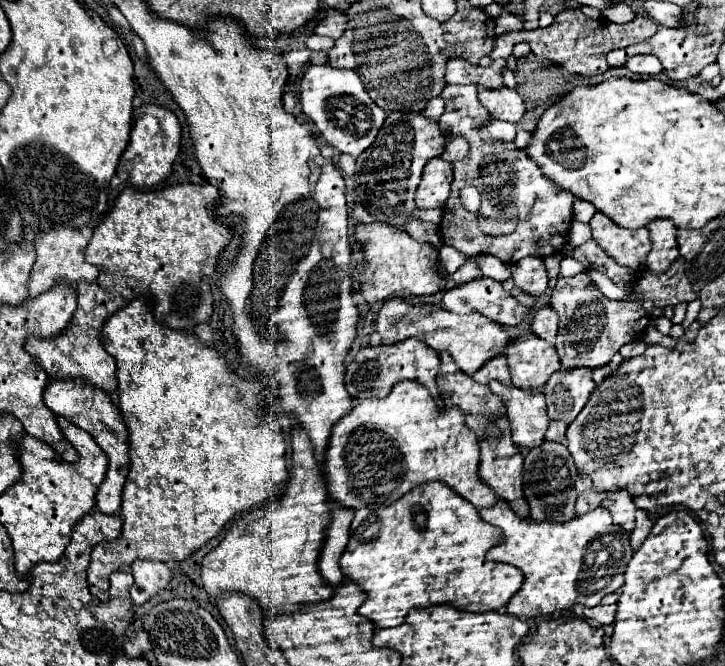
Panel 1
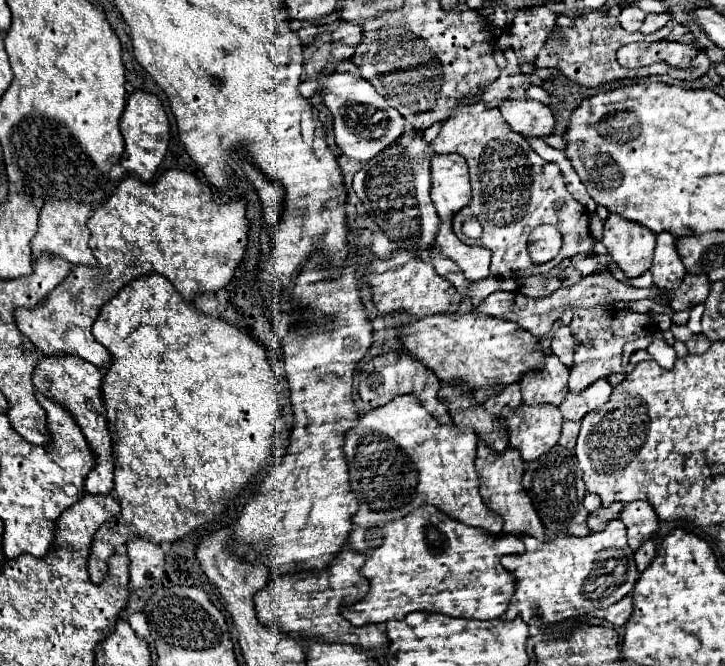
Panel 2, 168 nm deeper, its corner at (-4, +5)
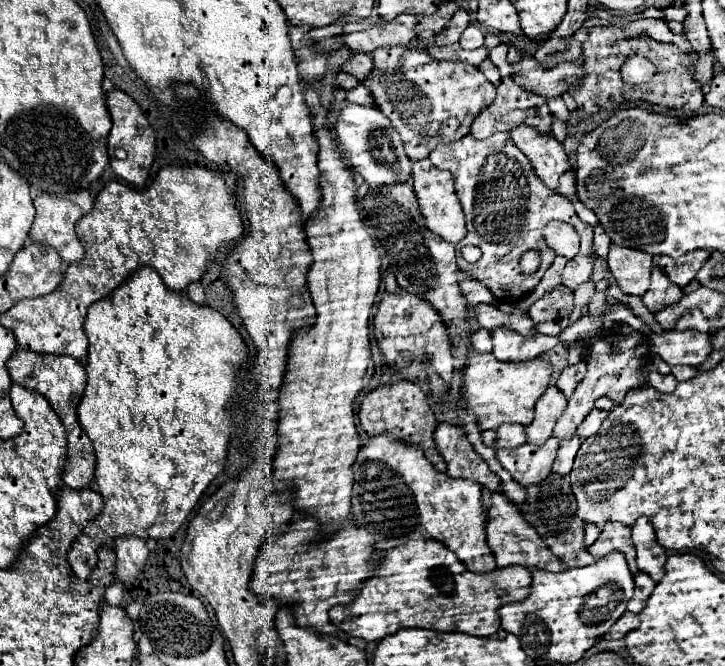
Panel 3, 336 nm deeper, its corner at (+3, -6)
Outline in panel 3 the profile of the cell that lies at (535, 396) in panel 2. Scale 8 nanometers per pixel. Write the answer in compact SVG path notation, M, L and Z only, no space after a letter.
M550 386L540 396L540 400L536 402L536 408L534 408L534 420L532 420L532 424L526 426L526 436L528 436L530 444L540 446L550 438L556 420L564 412L564 406L566 406L566 398L556 386Z

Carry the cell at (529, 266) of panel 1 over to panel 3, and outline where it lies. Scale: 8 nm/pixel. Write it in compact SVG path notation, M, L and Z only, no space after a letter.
M558 288L550 294L544 294L540 300L536 300L530 310L528 316L534 322L546 322L546 320L560 320L566 314L570 314L574 308L574 298L572 298L572 290L568 288Z

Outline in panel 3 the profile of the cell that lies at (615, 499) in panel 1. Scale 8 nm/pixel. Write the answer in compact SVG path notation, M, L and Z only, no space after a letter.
M640 516L640 520L636 520L636 524L630 530L632 530L634 548L636 548L636 566L642 572L646 572L654 582L660 582L664 576L666 552L656 542L652 522L648 518Z

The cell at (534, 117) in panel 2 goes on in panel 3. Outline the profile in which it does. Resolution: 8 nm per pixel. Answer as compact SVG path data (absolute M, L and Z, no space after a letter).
M532 126L512 128L508 136L530 160L534 172L542 178L542 182L556 192L560 174L570 170L570 162L562 144L554 136L540 136L540 132L536 132Z

